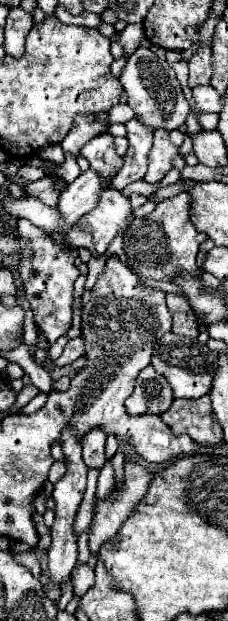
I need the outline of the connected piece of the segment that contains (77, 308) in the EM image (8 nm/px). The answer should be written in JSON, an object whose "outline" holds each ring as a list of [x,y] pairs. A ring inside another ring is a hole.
{"outline":[[[81,296],[73,301],[73,318],[70,329],[68,329],[68,337],[78,337],[81,335]]]}

